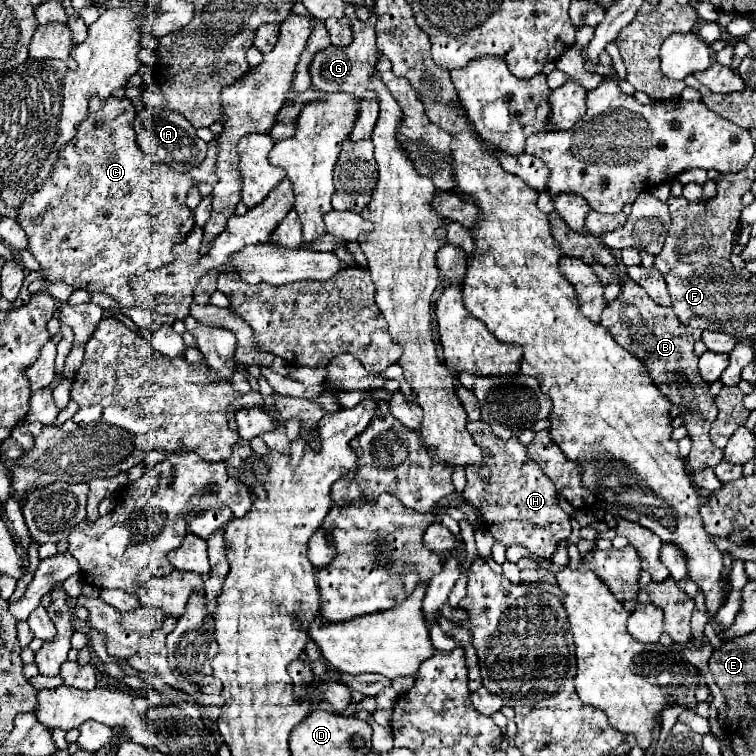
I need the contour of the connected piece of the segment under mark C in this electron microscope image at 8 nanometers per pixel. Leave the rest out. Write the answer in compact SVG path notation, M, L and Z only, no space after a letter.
M91 98L87 120L79 124L77 136L59 150L51 176L25 198L17 218L29 238L29 252L41 264L47 280L63 280L75 288L103 292L123 306L135 304L129 280L169 264L173 244L181 242L195 226L193 210L185 208L185 196L193 188L193 180L187 174L173 172L157 156L145 154L139 148L133 120L131 100Z

